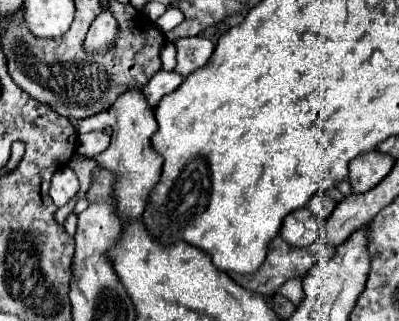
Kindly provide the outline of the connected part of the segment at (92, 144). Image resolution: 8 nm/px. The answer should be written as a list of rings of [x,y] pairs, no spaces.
[[[90,132],[90,134],[78,136],[76,152],[92,158],[92,156],[98,156],[108,144],[110,144],[110,136],[108,134],[104,134],[104,132]]]

